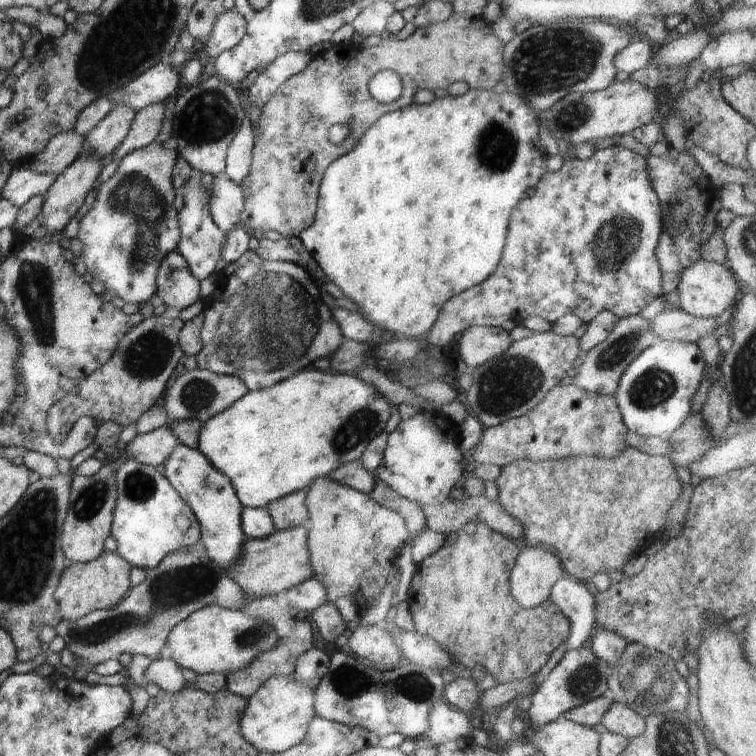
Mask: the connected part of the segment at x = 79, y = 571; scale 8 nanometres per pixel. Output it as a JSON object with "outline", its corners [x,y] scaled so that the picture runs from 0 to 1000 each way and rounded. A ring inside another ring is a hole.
{"outline":[[[136,729],[127,741],[93,746],[81,759],[71,788],[85,821],[98,823],[130,806],[153,802],[173,778],[173,746],[155,730]]]}

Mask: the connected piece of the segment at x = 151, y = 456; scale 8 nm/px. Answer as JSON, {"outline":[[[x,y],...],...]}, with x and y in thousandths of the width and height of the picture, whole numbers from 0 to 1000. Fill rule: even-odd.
{"outline":[[[222,561],[194,573],[183,573],[169,586],[169,603],[189,615],[200,618],[218,614],[229,599],[230,591],[238,586]]]}

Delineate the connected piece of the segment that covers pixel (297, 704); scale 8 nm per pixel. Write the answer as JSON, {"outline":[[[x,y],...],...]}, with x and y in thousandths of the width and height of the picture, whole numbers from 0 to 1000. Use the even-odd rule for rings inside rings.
{"outline":[[[389,890],[352,899],[327,926],[327,935],[317,954],[323,976],[341,995],[368,997],[392,987],[406,970],[409,955],[417,944],[417,910],[406,901],[394,899]]]}

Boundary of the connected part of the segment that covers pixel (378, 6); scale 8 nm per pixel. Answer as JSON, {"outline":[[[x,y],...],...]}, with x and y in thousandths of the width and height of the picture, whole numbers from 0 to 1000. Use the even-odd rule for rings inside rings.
{"outline":[[[500,1],[481,11],[464,32],[481,52],[487,48],[507,48],[511,45],[513,22],[522,16],[522,8],[516,3]]]}

